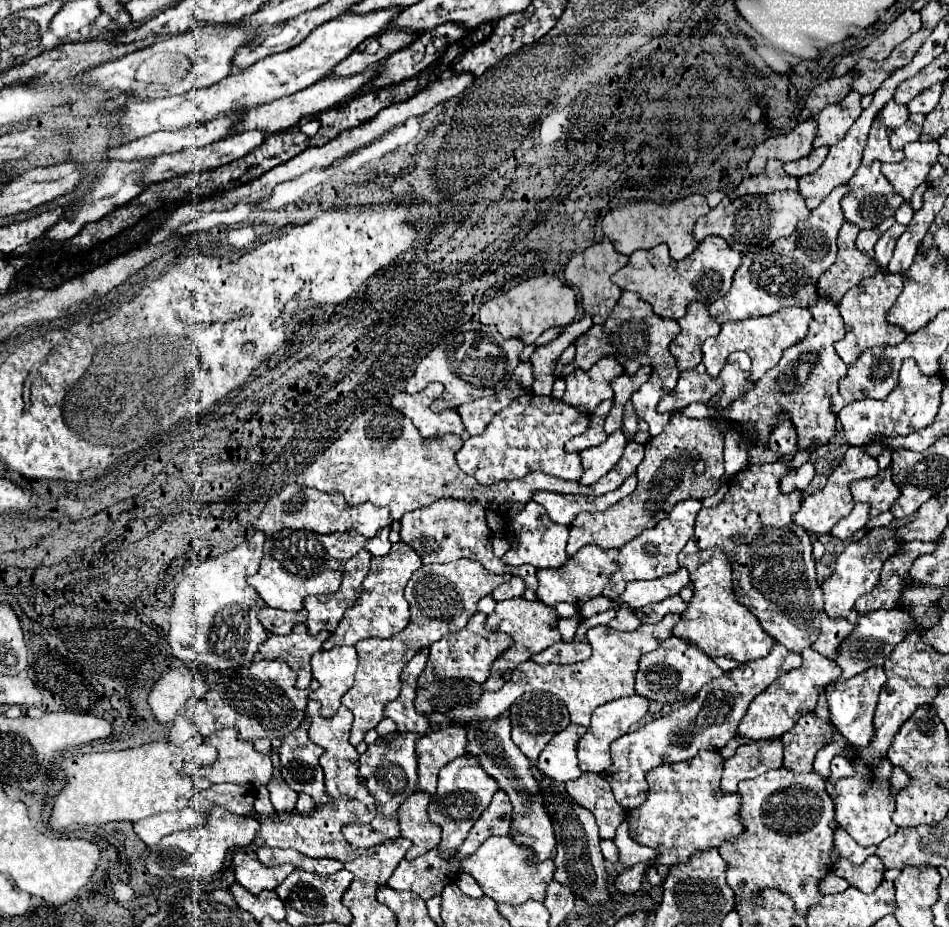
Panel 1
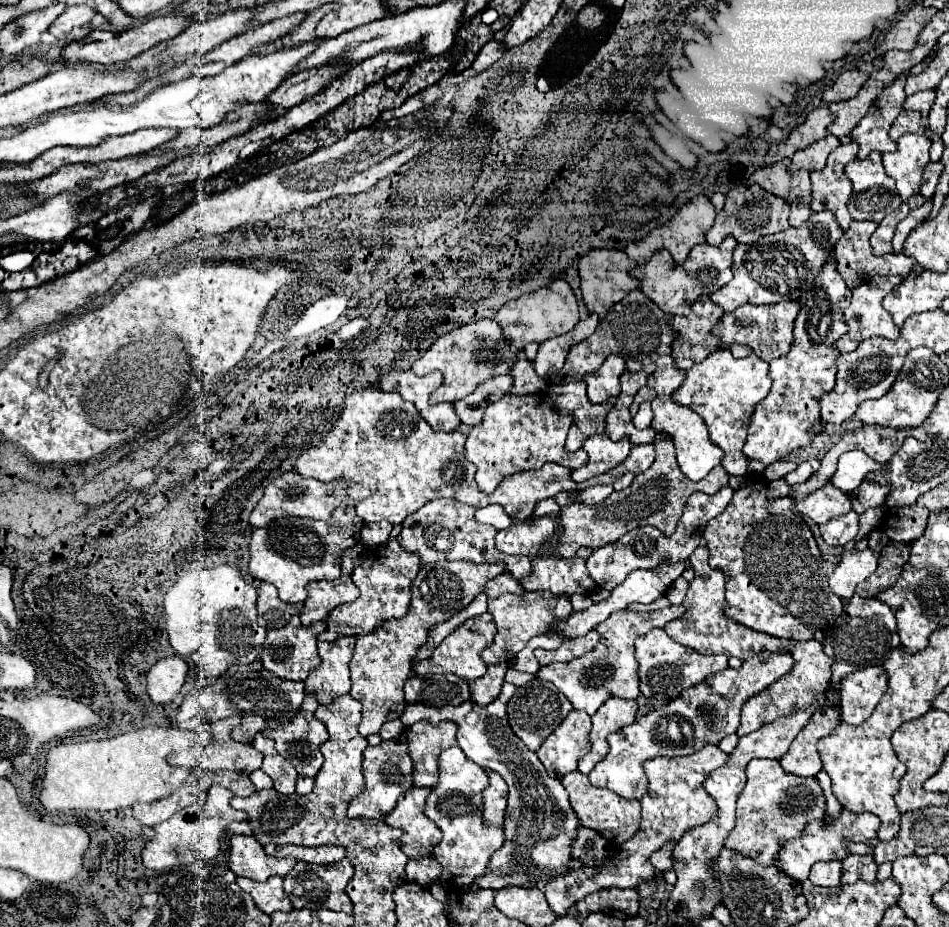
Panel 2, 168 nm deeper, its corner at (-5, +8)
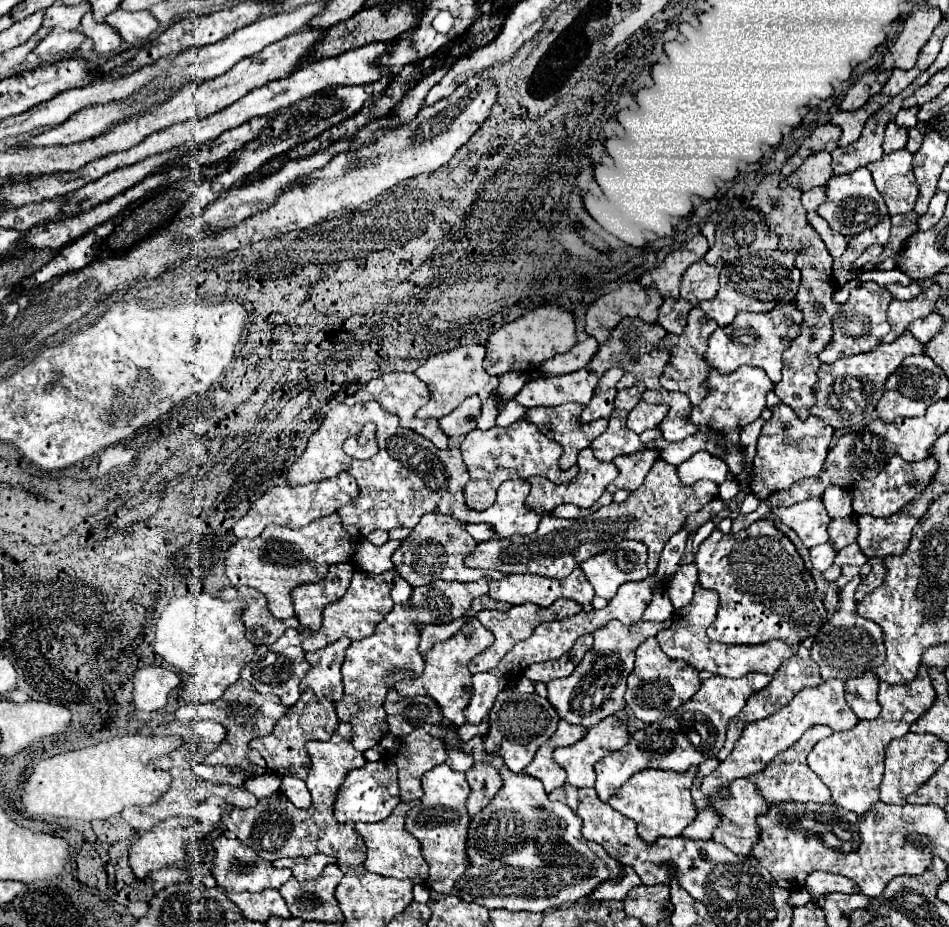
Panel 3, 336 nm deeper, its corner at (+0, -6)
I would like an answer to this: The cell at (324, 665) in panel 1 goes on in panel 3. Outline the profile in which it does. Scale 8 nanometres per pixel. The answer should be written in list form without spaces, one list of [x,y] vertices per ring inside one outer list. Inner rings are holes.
[[[338,640],[318,652],[306,652],[306,660],[310,662],[312,670],[302,680],[300,690],[312,688],[314,694],[320,698],[330,698],[332,702],[338,702],[342,698],[342,662],[344,652],[350,646],[350,640]]]

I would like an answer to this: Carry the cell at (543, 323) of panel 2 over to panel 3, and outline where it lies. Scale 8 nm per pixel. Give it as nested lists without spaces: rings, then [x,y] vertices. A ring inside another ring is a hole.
[[[544,304],[522,318],[504,324],[496,332],[490,334],[486,342],[486,358],[484,358],[484,368],[488,374],[502,376],[504,372],[510,370],[524,370],[524,372],[534,372],[540,368],[542,362],[556,354],[568,352],[576,344],[576,324],[574,316],[560,308],[558,304]]]

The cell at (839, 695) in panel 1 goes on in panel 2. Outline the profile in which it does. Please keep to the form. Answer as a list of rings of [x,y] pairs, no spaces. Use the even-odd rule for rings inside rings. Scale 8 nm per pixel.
[[[867,666],[841,680],[841,718],[859,726],[879,704],[887,690],[887,674],[881,666]]]

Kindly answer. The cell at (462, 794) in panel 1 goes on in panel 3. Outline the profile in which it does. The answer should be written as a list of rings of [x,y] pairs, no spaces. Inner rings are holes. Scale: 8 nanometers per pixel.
[[[440,764],[422,776],[424,796],[418,806],[414,806],[406,816],[406,830],[412,832],[422,844],[424,860],[430,866],[428,886],[436,892],[450,894],[454,890],[456,880],[468,870],[468,852],[466,852],[466,836],[470,814],[466,810],[466,800],[470,796],[470,786],[462,772],[448,768],[448,764]]]

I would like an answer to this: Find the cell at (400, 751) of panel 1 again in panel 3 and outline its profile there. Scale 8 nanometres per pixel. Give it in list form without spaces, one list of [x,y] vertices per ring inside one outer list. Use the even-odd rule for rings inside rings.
[[[382,758],[348,772],[334,804],[334,816],[338,822],[380,822],[392,814],[396,804],[400,804],[396,764],[392,764],[392,758]]]

